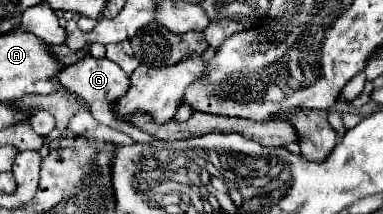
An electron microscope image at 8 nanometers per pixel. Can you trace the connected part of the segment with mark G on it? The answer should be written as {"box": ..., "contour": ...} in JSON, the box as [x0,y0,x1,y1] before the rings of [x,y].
{"box":[58,56,154,144],"contour":[[[84,56],[82,60],[78,60],[76,64],[64,68],[64,70],[58,74],[58,82],[60,82],[66,90],[70,90],[72,94],[78,94],[80,98],[86,98],[86,102],[89,104],[89,111],[95,119],[102,122],[104,121],[104,124],[107,126],[128,134],[134,142],[152,144],[154,140],[150,138],[150,134],[144,134],[144,130],[138,130],[136,126],[130,126],[128,123],[114,119],[111,113],[110,102],[116,102],[118,98],[122,98],[122,94],[126,94],[126,90],[128,90],[128,80],[130,80],[130,76],[128,76],[120,66],[116,66],[114,62],[110,62],[110,60],[106,60],[106,58],[96,60],[96,58],[92,58],[92,56]]]}

